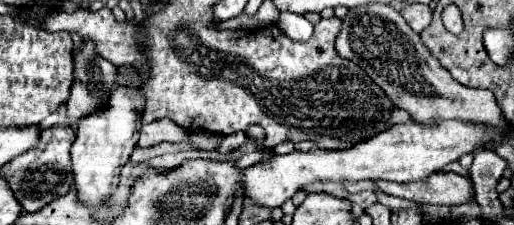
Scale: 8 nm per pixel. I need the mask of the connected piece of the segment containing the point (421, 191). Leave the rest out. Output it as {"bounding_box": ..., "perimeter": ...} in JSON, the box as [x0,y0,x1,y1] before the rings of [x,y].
{"bounding_box":[377,172,475,206],"perimeter":[[[433,172],[429,178],[419,182],[383,182],[377,180],[379,190],[413,200],[417,204],[437,206],[461,206],[475,200],[475,188],[469,176],[455,172]]]}

